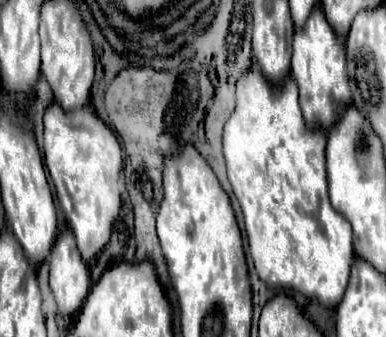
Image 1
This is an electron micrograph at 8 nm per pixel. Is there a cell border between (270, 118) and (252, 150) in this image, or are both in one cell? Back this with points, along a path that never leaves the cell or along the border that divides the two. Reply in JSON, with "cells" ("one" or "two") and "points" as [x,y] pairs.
{"cells":"one","points":[[261,134]]}

